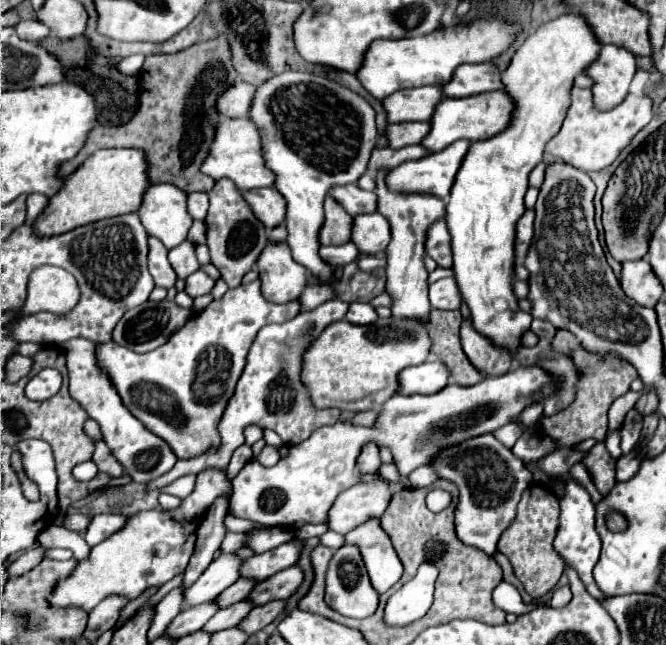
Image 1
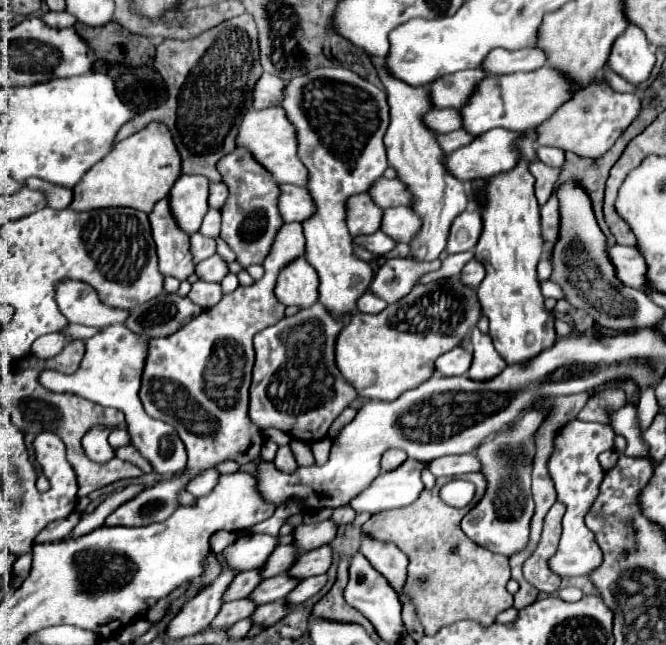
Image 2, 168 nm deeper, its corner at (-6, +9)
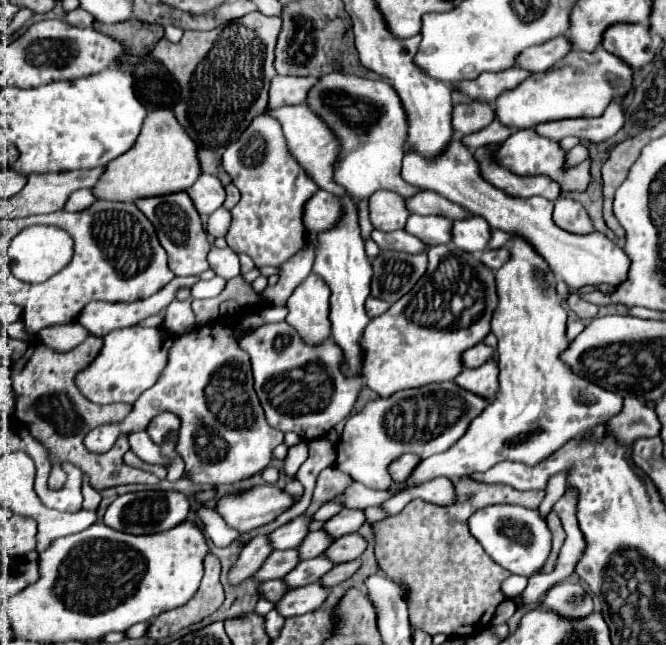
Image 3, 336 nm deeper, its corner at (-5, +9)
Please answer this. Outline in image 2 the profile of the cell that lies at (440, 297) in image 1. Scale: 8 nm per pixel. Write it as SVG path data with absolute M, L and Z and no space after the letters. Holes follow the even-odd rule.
M473 258L471 262L465 264L465 268L461 272L461 282L463 284L477 288L483 278L485 278L485 266L483 266L483 262L479 262L479 260Z

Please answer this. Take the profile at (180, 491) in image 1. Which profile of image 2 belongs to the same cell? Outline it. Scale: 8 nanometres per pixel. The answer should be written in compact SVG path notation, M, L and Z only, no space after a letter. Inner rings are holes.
M205 470L203 474L199 474L197 478L193 478L193 480L187 484L187 490L189 490L193 496L201 498L201 496L207 496L207 494L215 488L217 480L219 480L219 472L217 472L217 470Z

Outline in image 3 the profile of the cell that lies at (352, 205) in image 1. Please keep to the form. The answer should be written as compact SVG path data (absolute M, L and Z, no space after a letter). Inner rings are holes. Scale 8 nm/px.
M420 190L418 194L404 198L404 202L406 202L406 208L414 214L438 214L438 216L446 216L450 220L466 216L466 212L460 210L456 204L450 204L446 198L430 192L430 190Z

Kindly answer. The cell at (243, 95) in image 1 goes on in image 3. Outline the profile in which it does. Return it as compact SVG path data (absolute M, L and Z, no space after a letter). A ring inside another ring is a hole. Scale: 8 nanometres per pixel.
M274 76L270 82L268 108L300 104L306 98L306 90L314 86L316 78L298 78L298 76Z

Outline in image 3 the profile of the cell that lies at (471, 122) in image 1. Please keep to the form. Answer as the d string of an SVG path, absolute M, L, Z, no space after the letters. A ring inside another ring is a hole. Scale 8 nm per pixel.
M598 48L592 54L570 50L556 68L550 68L542 74L530 74L516 88L502 92L494 100L496 120L512 130L534 128L542 122L562 120L562 118L582 118L582 116L600 116L608 102L616 96L626 96L632 88L632 70L614 54Z

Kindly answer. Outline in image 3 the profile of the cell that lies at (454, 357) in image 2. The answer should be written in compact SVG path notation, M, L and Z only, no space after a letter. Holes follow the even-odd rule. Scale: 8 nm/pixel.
M480 342L480 344L464 350L460 360L462 360L462 366L464 366L464 368L478 368L478 366L480 366L482 362L486 362L492 354L494 354L494 350Z

